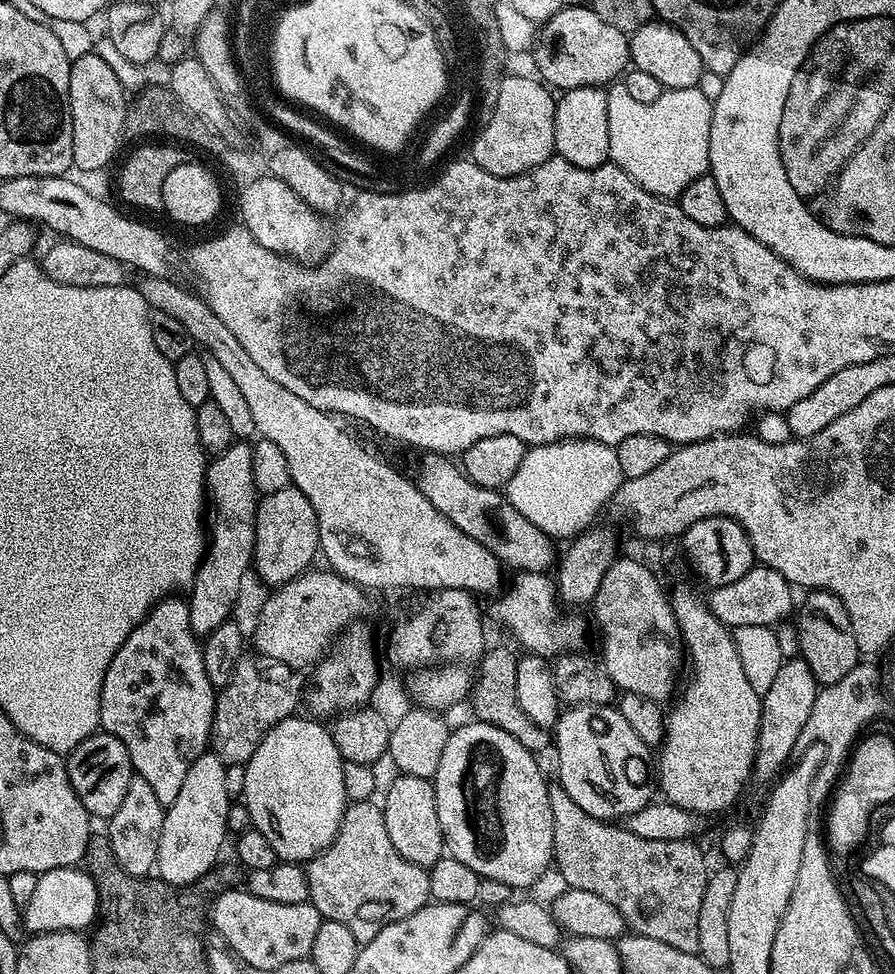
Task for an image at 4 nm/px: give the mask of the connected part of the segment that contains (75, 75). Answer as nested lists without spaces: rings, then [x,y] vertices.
[[[95,51],[72,61],[68,105],[74,130],[73,165],[84,172],[96,172],[99,168],[106,167],[111,162],[116,147],[122,144],[126,89],[118,82],[114,70],[110,70],[110,66],[106,66],[106,62],[102,62],[102,58]]]

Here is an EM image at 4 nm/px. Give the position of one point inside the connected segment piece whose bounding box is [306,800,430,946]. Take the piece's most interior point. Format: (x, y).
(360, 880)

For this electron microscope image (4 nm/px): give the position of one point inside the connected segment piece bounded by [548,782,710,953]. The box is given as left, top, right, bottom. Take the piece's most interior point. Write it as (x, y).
(657, 885)

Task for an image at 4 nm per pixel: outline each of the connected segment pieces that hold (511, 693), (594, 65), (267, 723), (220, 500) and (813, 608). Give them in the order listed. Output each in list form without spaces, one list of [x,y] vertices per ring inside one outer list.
[[[492,648],[481,655],[478,661],[480,673],[477,671],[474,676],[474,683],[470,693],[470,705],[476,711],[475,719],[481,724],[498,726],[498,730],[506,730],[510,738],[514,738],[526,746],[529,752],[541,754],[547,747],[551,747],[552,740],[549,731],[540,728],[530,718],[526,717],[522,706],[518,706],[518,659],[517,653],[512,653],[508,648]]]
[[[577,2],[573,8],[558,10],[558,14],[554,14],[549,20],[543,21],[534,41],[535,75],[549,88],[559,90],[561,93],[569,92],[575,88],[611,85],[615,81],[612,79],[615,76],[616,79],[623,77],[629,67],[628,38],[629,33],[618,30],[618,26],[610,26],[610,22],[606,22],[606,18],[598,18],[598,14],[594,14],[594,10],[590,6],[584,5],[583,8],[583,3]]]
[[[245,655],[238,662],[238,666],[234,670],[234,674],[230,678],[230,682],[225,688],[219,689],[216,698],[216,709],[214,710],[214,718],[212,719],[212,739],[210,741],[211,751],[215,752],[225,765],[248,763],[248,759],[254,754],[254,750],[258,750],[258,746],[262,742],[264,735],[269,732],[278,722],[288,719],[297,711],[296,708],[302,704],[302,693],[306,688],[306,680],[304,680],[299,671],[285,664],[280,664],[277,660],[269,660],[267,658],[257,658],[255,655]]]
[[[233,442],[230,447],[224,452],[213,455],[210,463],[206,468],[206,496],[210,501],[210,531],[206,536],[206,555],[203,564],[200,565],[199,570],[196,572],[196,578],[191,585],[190,593],[187,597],[188,609],[190,610],[190,626],[195,630],[196,635],[203,638],[209,636],[214,630],[218,630],[218,626],[222,626],[229,619],[228,616],[232,612],[232,607],[236,604],[236,599],[240,596],[240,587],[244,584],[244,575],[250,572],[250,565],[254,560],[254,553],[256,550],[256,505],[258,503],[258,493],[254,486],[254,458],[252,457],[252,444],[248,442]]]
[[[812,590],[807,593],[804,605],[799,605],[800,621],[794,624],[800,639],[800,656],[810,666],[817,685],[833,684],[838,678],[846,678],[862,657],[858,650],[858,642],[854,642],[854,630],[850,626],[850,614],[846,614],[846,606],[834,594]]]

